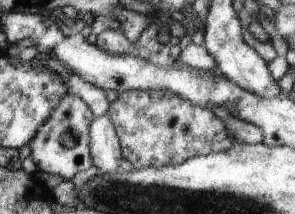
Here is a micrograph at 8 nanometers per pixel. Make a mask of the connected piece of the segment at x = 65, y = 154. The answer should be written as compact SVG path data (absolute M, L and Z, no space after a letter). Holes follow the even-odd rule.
M67 94L60 99L56 108L49 112L48 120L37 129L37 133L28 143L31 147L31 159L35 161L39 171L57 175L62 180L71 180L79 171L85 171L92 166L90 152L90 125L96 115L88 108L88 105L80 97ZM67 129L77 131L76 145L73 149L68 149L61 143L61 137L65 135Z

